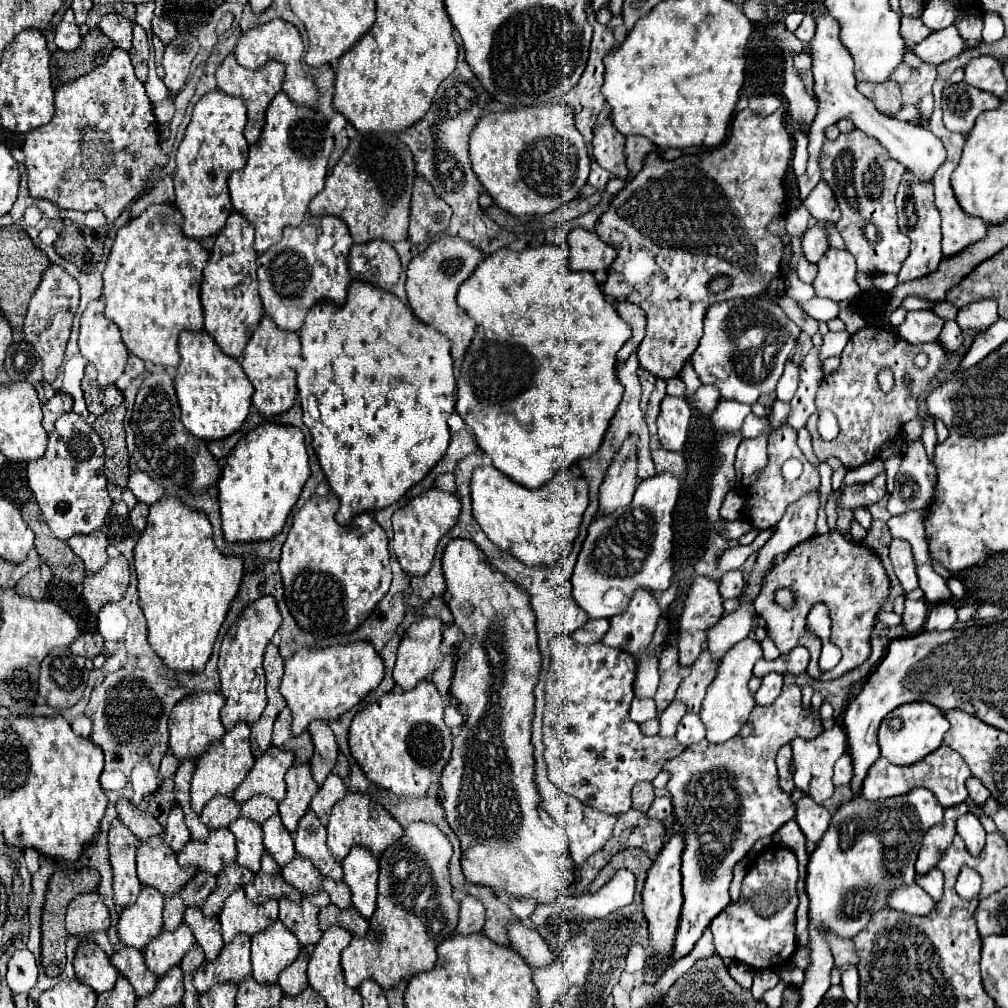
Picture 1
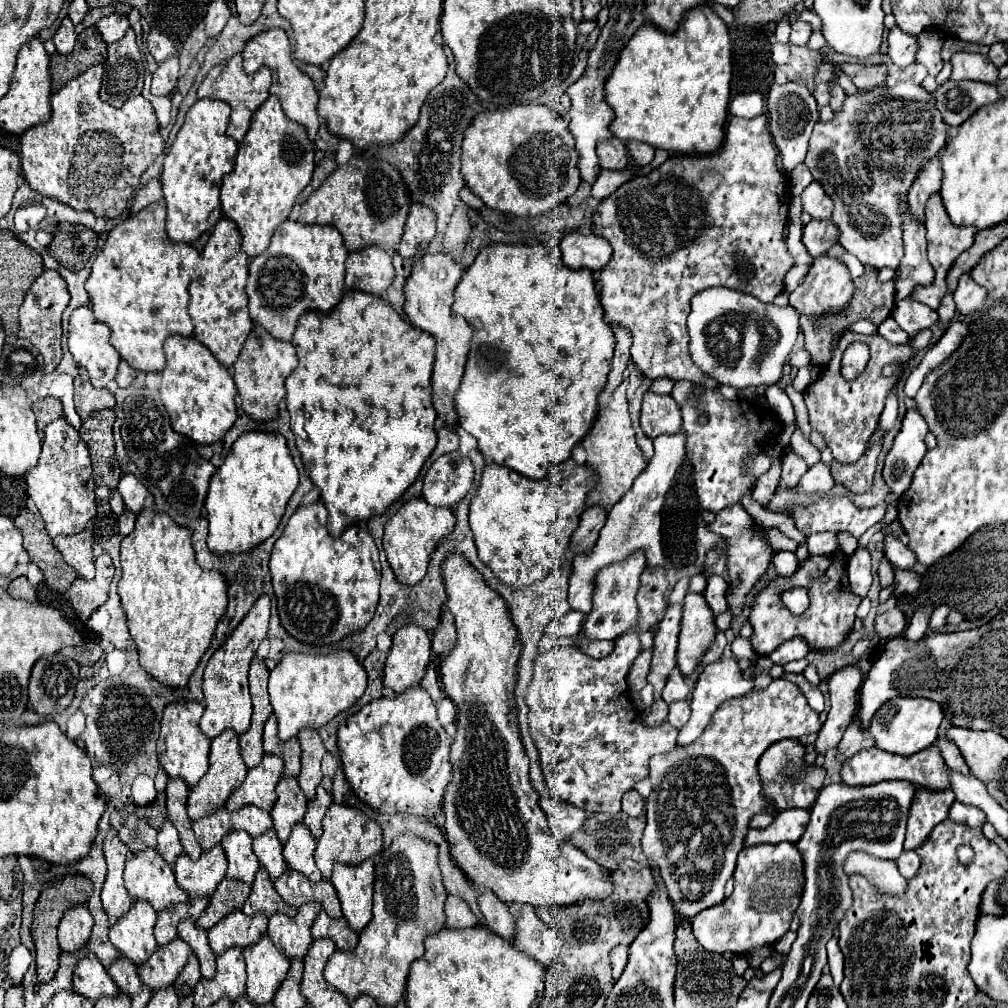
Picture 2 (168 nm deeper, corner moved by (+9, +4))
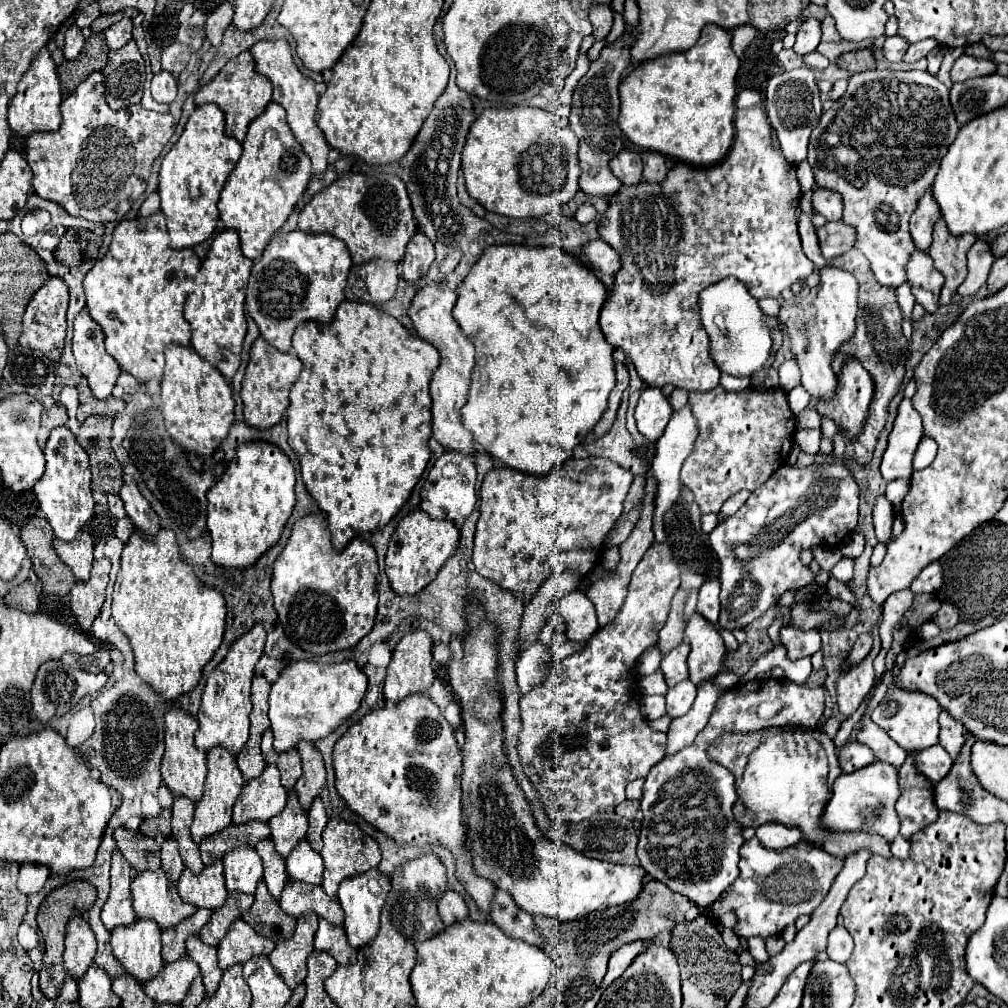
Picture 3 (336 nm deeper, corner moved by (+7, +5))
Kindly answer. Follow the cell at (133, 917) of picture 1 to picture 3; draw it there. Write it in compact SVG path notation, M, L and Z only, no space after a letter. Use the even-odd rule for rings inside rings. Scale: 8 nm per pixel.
M136 920L134 926L112 932L112 954L140 984L146 984L164 968L160 950L160 930L154 922Z

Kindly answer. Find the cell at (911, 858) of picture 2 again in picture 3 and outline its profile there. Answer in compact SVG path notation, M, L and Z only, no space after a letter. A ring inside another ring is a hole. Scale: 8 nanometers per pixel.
M900 834L890 842L890 852L892 852L896 858L906 858L908 850L910 850L910 842L908 842L906 838L902 838Z

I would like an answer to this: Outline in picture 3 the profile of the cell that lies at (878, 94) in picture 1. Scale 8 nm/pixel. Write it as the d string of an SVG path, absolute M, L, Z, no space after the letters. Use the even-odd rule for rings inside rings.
M860 48L856 52L846 52L838 56L838 66L848 70L850 74L862 72L862 70L872 70L874 68L874 56L870 48Z

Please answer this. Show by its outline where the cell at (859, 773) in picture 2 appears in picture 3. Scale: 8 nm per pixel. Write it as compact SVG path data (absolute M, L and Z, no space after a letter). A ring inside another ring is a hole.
M852 740L848 742L846 746L842 746L838 750L838 762L840 762L840 768L842 772L854 772L854 770L860 770L862 766L868 766L870 762L874 762L874 754L868 746L860 744L858 740Z

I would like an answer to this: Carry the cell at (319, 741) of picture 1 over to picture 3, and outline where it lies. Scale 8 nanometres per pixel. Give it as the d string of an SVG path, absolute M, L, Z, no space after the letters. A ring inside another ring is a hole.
M302 740L302 742L298 742L296 750L302 758L302 776L298 778L298 782L294 786L294 794L298 796L302 810L308 812L314 798L320 794L322 786L326 784L326 770L324 770L322 754L318 752L318 748L312 742Z

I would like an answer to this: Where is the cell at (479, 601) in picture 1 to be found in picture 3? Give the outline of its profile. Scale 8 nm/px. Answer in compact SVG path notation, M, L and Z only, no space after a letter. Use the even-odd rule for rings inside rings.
M470 602L466 608L466 620L470 624L470 634L464 640L464 658L452 660L448 666L450 684L460 700L462 706L462 720L466 728L466 744L462 748L464 756L464 774L462 774L462 822L468 834L468 848L474 856L474 870L482 876L492 880L498 888L510 892L514 902L528 914L536 916L550 916L558 922L578 920L596 910L604 910L610 906L622 906L634 902L642 892L646 872L640 866L622 866L610 864L604 860L592 860L576 850L570 850L564 844L550 842L542 836L532 820L532 812L528 802L518 790L510 768L506 766L506 754L502 754L502 722L500 722L500 686L496 676L496 662L494 662L494 626L486 626L486 620L480 614L476 602Z

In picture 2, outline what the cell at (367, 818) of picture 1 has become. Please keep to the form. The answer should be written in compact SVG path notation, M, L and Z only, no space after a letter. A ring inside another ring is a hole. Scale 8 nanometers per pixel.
M332 803L324 815L322 821L322 837L318 839L316 845L316 865L322 871L324 879L330 879L332 875L332 865L334 863L346 863L346 865L358 865L368 857L374 857L376 853L382 851L382 829L378 823L374 823L362 809L356 807L346 807L346 805L336 805Z

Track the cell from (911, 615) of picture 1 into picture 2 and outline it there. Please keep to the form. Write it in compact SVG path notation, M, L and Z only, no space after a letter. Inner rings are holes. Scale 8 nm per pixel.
M896 605L894 609L882 613L876 617L876 623L874 623L874 631L882 637L882 639L888 639L888 637L898 637L902 635L906 629L906 615L902 613L902 609Z

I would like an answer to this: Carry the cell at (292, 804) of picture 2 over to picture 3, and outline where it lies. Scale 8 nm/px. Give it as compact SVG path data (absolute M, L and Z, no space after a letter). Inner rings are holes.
M296 794L288 796L286 808L280 814L272 816L268 824L270 824L270 840L274 842L274 848L282 858L286 858L298 846L298 842L306 838L306 830L308 830L308 818L300 808Z

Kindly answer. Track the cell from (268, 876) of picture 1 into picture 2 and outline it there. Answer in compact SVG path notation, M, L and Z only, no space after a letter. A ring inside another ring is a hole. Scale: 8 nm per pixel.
M260 867L258 873L256 873L256 879L252 883L252 891L250 891L242 911L246 915L256 915L258 911L264 911L266 915L272 915L272 913L282 911L288 917L292 917L292 915L296 915L298 909L282 901L282 897L276 893L276 889L272 885L272 879L268 877L266 867Z

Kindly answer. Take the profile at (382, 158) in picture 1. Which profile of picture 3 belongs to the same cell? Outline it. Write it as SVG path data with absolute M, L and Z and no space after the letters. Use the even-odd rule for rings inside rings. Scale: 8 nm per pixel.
M348 172L332 186L318 192L310 204L302 208L298 216L298 230L308 234L332 234L348 246L354 264L366 264L376 258L400 262L404 258L406 244L416 234L418 226L412 216L406 186L398 176L384 172Z

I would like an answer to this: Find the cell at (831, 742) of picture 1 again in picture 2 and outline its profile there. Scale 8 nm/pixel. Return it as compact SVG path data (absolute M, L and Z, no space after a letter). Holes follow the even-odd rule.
M848 665L840 671L836 671L828 679L830 687L830 711L828 719L824 721L822 729L818 731L818 739L814 743L814 749L818 755L824 755L832 747L836 747L846 731L846 727L852 723L856 707L858 707L858 691L862 685L862 671L858 665Z

